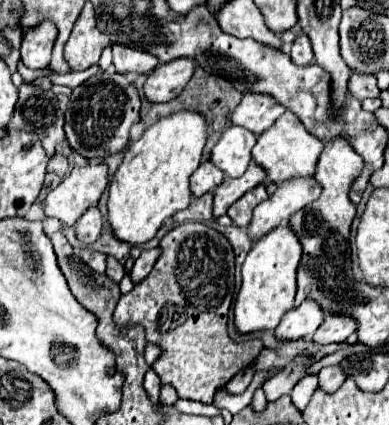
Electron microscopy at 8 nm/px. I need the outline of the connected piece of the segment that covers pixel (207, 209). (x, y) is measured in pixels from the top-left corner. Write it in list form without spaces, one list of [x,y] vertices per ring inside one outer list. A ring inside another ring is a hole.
[[[206,192],[206,196],[194,198],[186,210],[176,212],[176,214],[172,216],[174,222],[182,224],[182,222],[188,222],[188,220],[192,220],[192,222],[210,220],[210,218],[212,218],[212,198],[214,198],[214,194],[210,194],[210,192]]]

